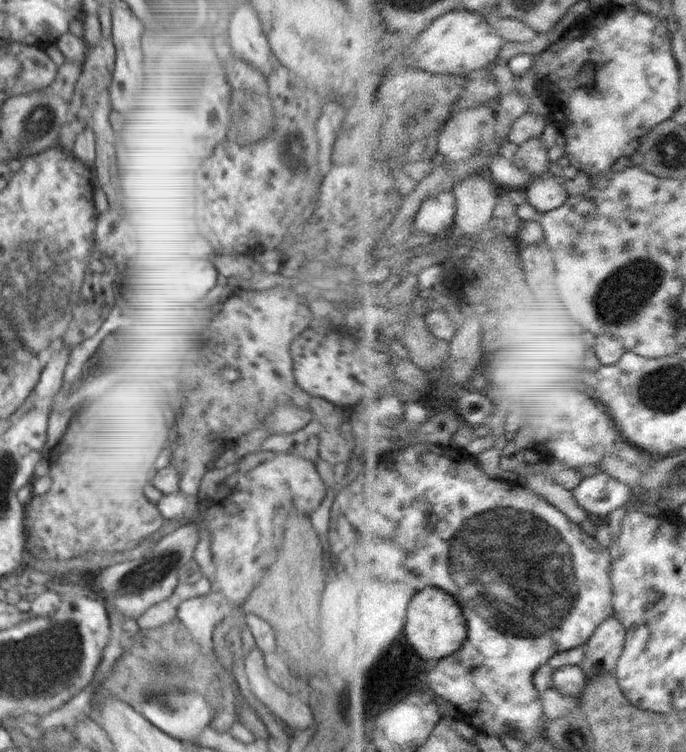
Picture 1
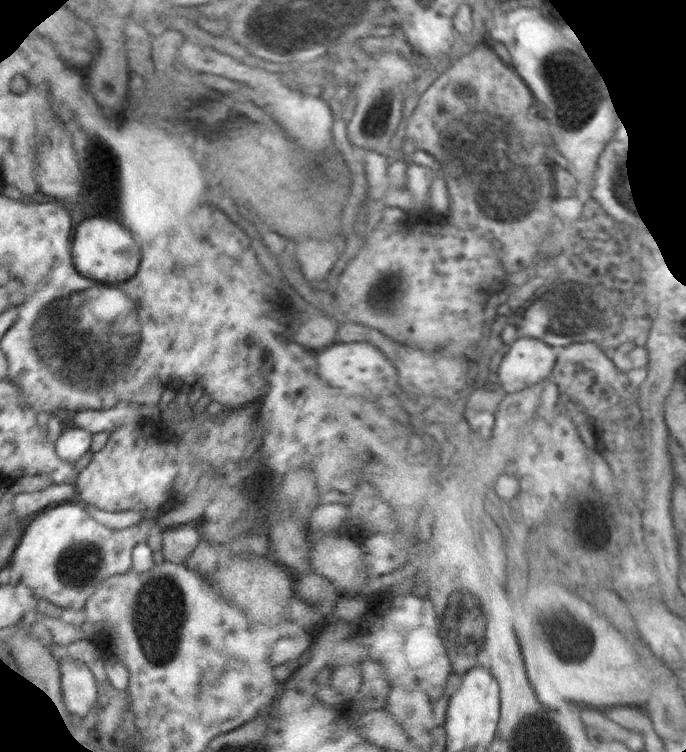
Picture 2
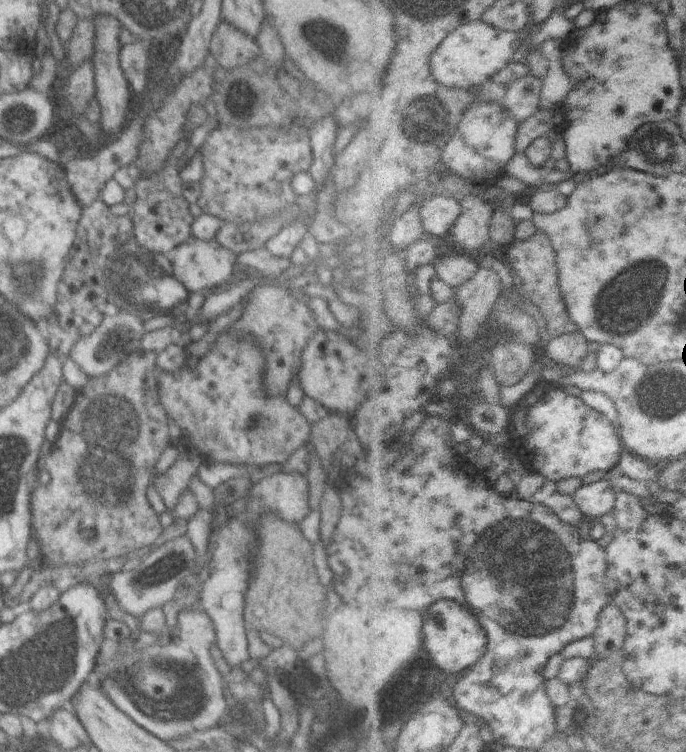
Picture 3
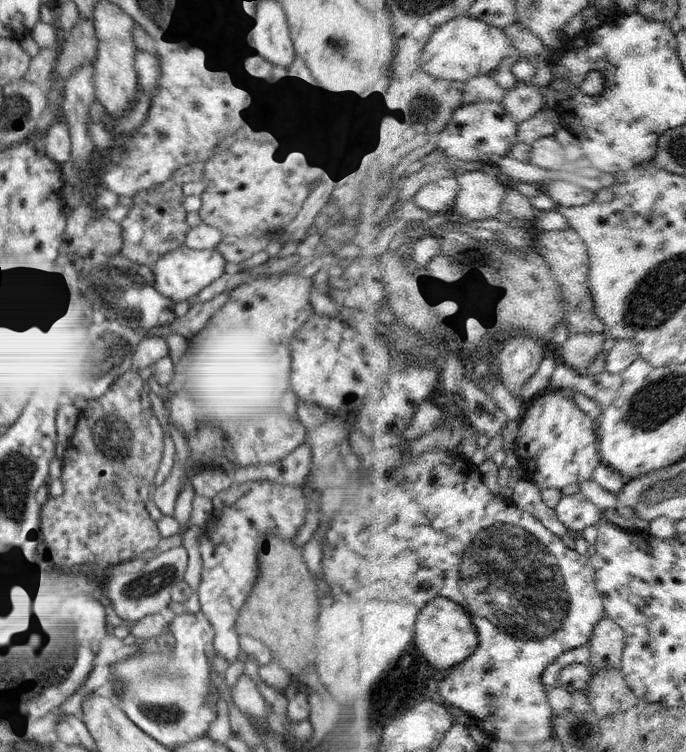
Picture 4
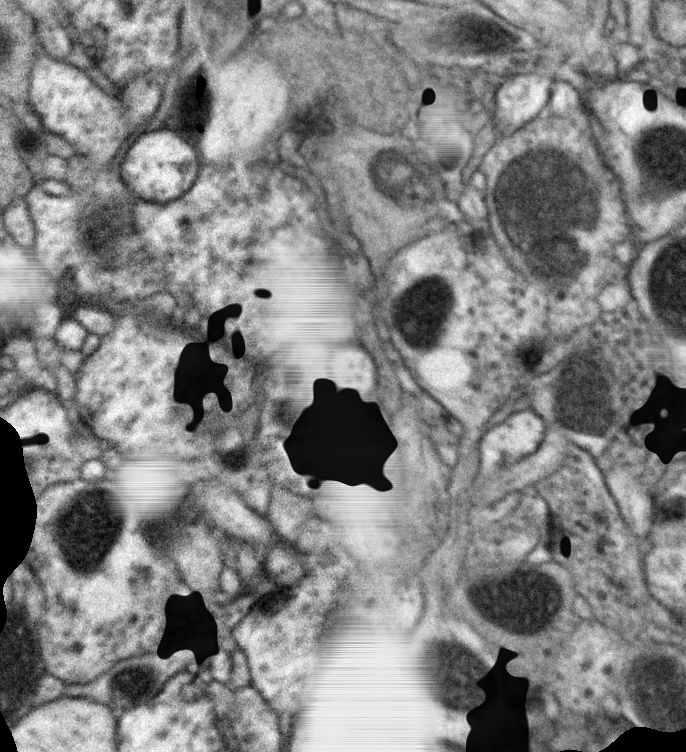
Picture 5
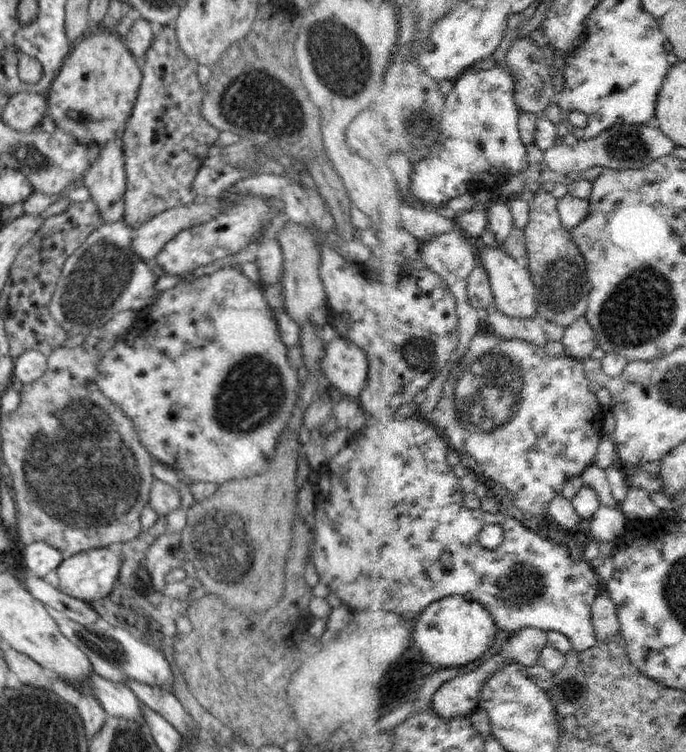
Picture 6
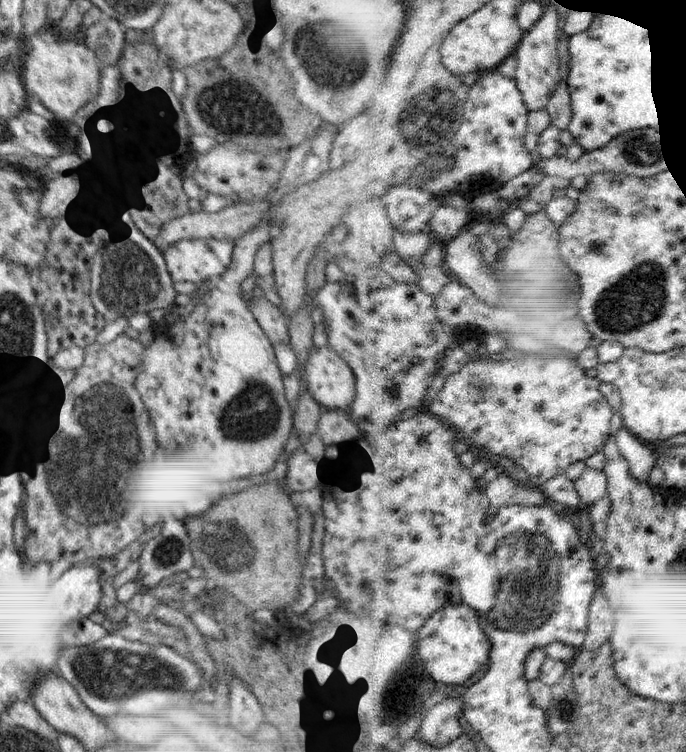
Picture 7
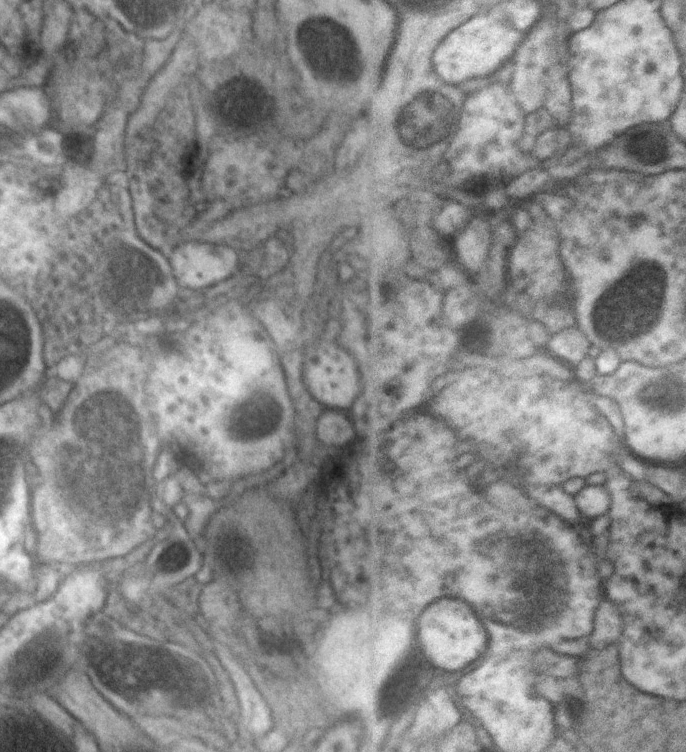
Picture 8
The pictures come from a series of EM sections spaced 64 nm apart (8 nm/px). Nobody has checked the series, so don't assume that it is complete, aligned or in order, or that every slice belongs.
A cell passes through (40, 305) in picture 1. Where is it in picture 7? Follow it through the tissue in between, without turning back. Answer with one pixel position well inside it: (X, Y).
(4, 218)

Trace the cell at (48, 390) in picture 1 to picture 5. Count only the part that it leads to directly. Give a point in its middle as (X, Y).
(661, 153)

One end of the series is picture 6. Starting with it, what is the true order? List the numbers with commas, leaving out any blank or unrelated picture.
6, 5, 7, 8, 2, 3, 4, 1

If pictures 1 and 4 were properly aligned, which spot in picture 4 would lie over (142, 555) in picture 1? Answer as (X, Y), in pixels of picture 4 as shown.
(142, 568)

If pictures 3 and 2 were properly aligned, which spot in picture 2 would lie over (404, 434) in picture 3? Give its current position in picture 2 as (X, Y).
(258, 372)

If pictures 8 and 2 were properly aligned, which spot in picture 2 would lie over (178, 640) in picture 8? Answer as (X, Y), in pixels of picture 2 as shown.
(319, 59)

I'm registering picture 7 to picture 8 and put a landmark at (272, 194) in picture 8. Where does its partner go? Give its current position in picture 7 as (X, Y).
(264, 195)

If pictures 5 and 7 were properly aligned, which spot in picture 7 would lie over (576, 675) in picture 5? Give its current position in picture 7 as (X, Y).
(204, 21)

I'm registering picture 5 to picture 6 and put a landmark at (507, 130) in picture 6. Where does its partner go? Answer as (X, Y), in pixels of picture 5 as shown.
(260, 660)

